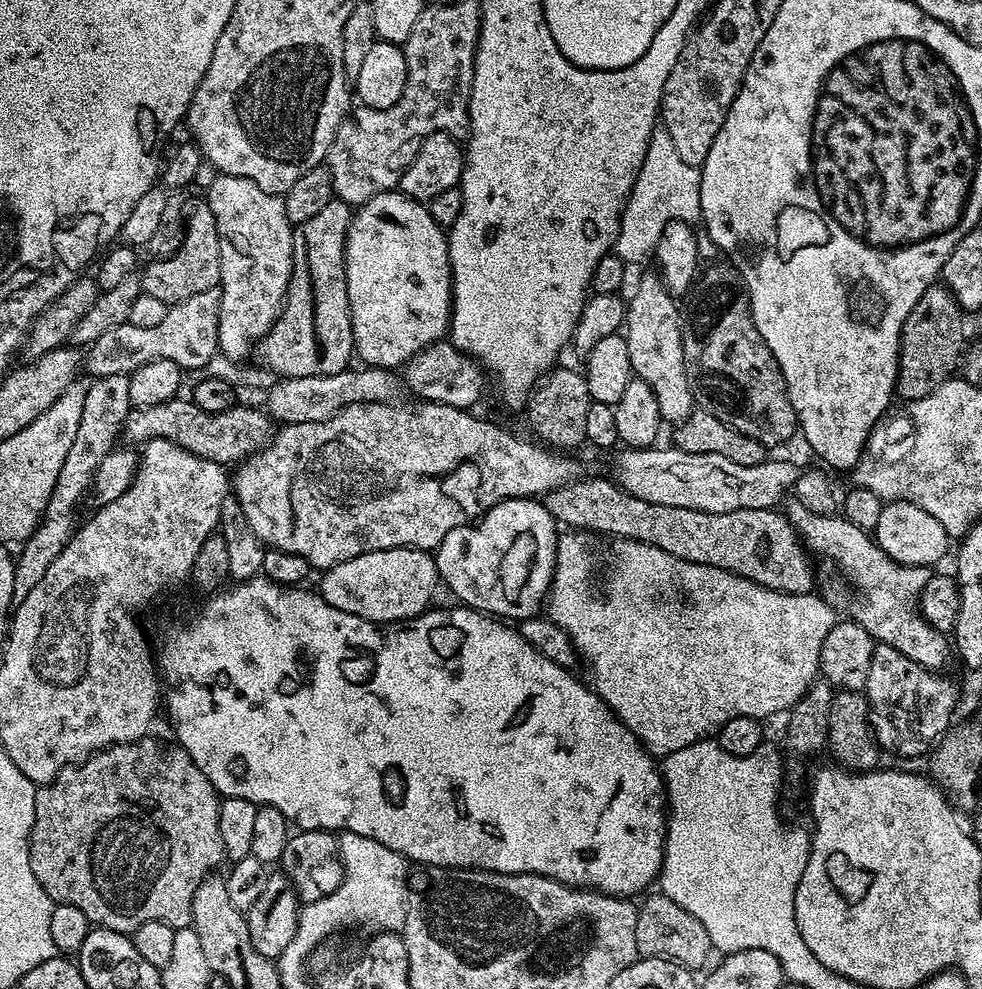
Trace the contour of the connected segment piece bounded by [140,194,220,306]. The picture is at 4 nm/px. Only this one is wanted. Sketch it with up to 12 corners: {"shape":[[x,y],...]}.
{"shape":[[200,194],[184,241],[142,268],[143,295],[180,304],[220,283],[220,239]]}

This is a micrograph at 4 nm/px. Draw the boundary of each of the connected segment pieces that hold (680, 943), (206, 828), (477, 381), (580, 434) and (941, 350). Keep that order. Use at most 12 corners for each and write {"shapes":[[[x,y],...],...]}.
{"shapes":[[[668,896],[636,909],[636,951],[697,970],[706,926]],[[179,743],[36,790],[30,870],[130,934],[192,923],[222,797]],[[447,339],[402,368],[413,397],[465,410],[484,392],[480,361]],[[553,367],[528,397],[528,424],[554,450],[586,441],[583,371]],[[930,285],[900,331],[895,390],[926,398],[957,371],[962,309]]]}

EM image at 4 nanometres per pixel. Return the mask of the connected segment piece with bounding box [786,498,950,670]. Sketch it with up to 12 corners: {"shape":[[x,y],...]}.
{"shape":[[794,498],[788,521],[840,571],[828,604],[873,641],[943,669],[949,637],[918,611],[926,564]]}

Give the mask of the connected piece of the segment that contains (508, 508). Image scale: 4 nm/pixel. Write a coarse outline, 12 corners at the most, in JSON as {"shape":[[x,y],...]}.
{"shape":[[536,498],[450,530],[437,577],[508,622],[552,587],[558,525]]}

